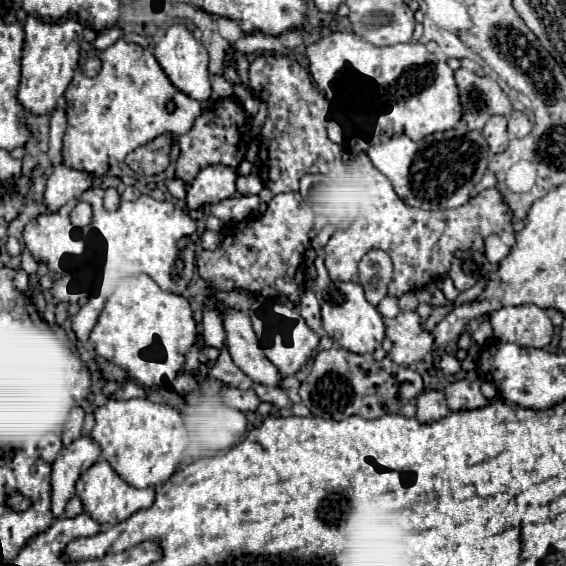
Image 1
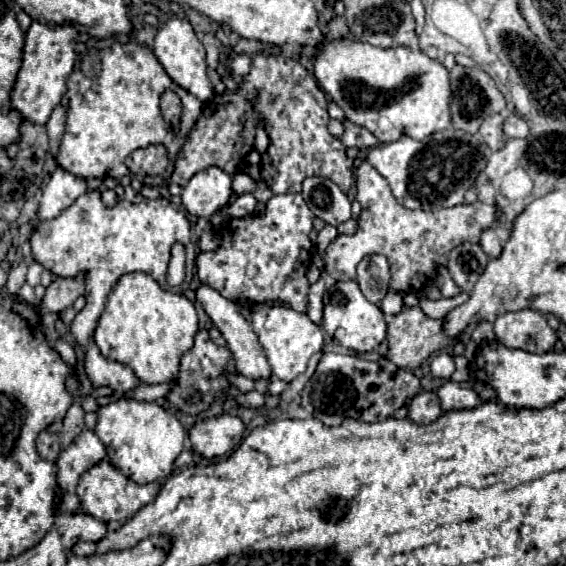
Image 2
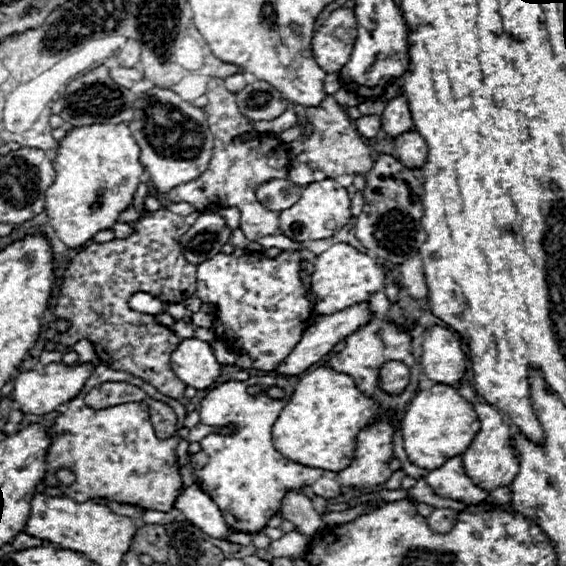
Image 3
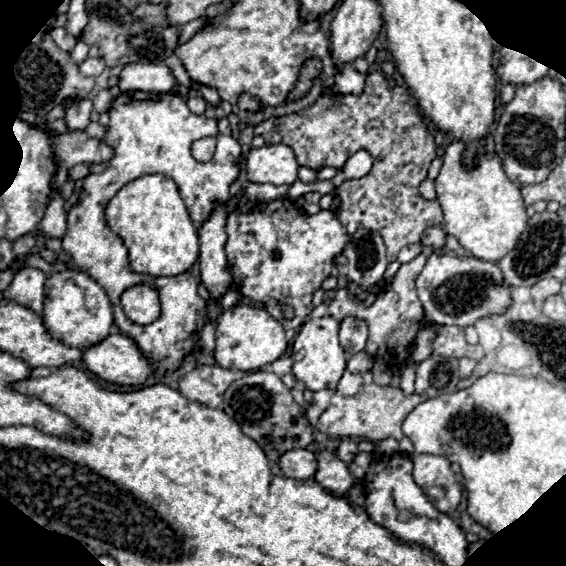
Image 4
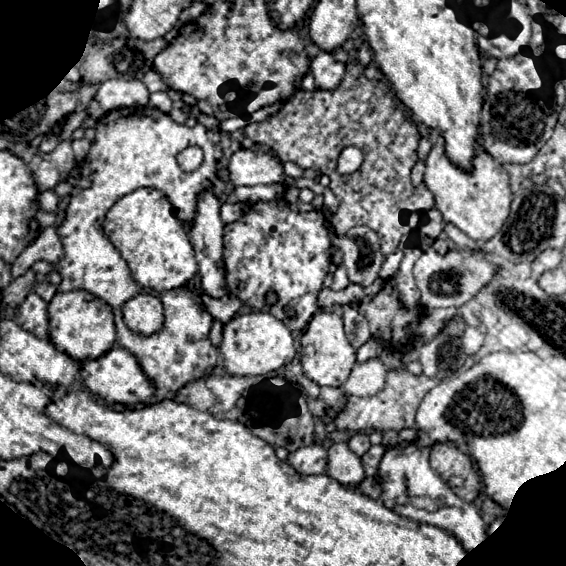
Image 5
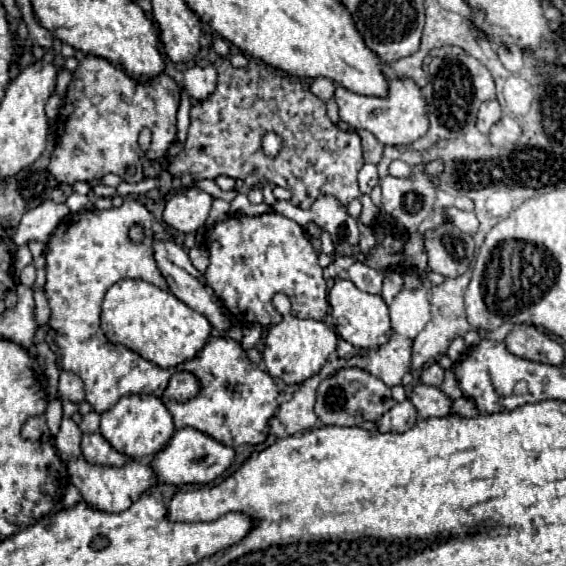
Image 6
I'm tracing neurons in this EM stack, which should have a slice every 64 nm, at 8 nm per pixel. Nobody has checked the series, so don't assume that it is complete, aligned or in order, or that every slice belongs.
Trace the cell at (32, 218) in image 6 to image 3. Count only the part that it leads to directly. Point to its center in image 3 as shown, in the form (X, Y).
(197, 505)

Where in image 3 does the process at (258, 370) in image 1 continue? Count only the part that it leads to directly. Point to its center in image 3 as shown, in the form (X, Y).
(324, 331)

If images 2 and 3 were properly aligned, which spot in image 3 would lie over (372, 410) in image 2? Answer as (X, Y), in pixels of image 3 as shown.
(410, 194)

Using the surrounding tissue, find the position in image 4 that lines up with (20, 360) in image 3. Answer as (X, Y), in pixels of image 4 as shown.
(390, 30)

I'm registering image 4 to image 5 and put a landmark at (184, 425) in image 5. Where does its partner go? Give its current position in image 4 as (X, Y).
(171, 415)

